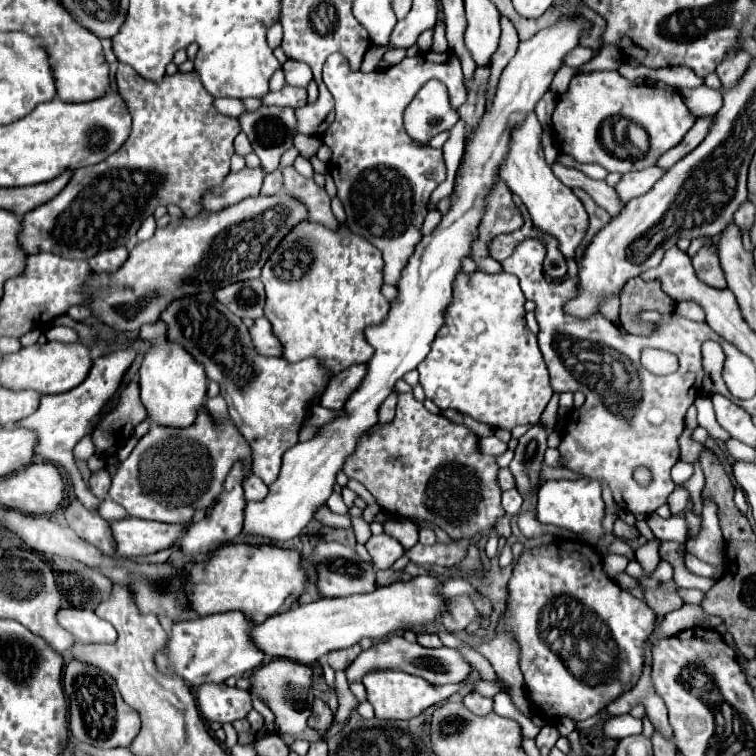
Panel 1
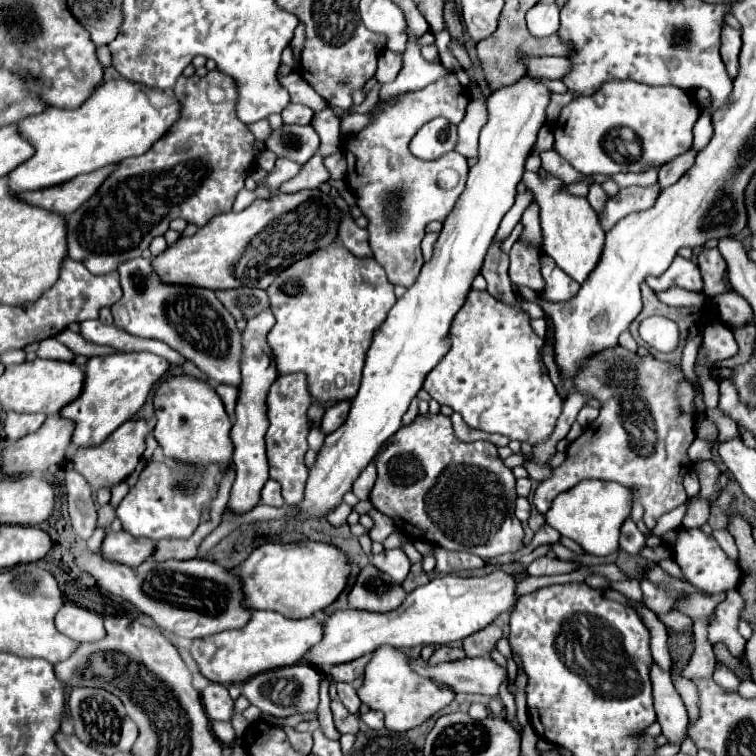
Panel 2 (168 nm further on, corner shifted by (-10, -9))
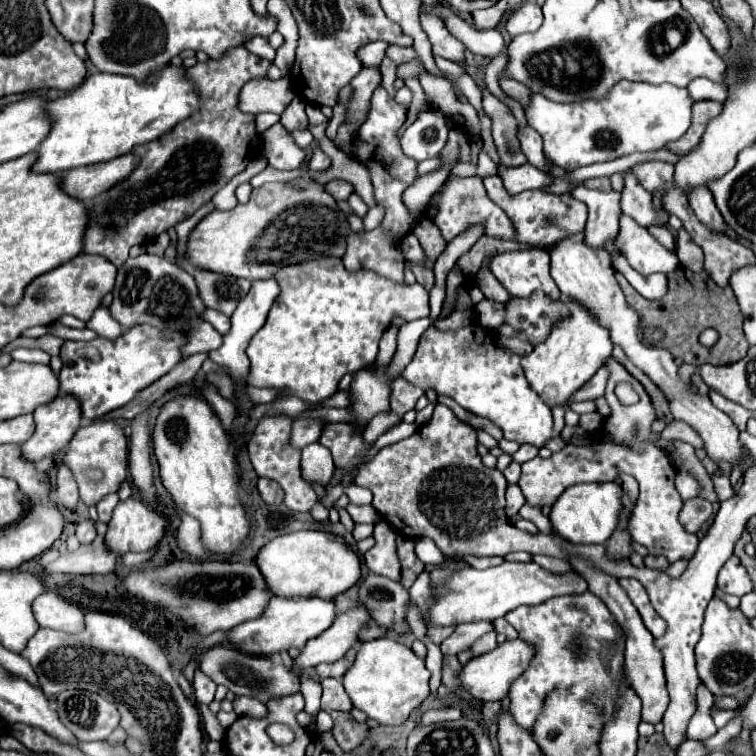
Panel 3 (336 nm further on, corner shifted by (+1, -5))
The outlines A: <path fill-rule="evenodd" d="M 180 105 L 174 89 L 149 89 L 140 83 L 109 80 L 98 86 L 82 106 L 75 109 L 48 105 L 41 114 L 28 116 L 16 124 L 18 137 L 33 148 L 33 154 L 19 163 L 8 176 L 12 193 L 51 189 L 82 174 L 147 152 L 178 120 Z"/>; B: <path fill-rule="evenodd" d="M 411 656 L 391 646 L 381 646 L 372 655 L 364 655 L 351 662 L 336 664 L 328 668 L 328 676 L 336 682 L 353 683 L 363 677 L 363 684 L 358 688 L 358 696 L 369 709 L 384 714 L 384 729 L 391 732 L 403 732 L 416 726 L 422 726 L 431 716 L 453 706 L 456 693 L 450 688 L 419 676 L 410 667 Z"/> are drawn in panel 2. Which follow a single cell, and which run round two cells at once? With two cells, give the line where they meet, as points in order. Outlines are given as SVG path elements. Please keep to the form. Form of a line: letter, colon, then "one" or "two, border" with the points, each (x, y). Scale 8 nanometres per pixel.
A: one
B: two, border (372, 655), (364, 667), (362, 676)

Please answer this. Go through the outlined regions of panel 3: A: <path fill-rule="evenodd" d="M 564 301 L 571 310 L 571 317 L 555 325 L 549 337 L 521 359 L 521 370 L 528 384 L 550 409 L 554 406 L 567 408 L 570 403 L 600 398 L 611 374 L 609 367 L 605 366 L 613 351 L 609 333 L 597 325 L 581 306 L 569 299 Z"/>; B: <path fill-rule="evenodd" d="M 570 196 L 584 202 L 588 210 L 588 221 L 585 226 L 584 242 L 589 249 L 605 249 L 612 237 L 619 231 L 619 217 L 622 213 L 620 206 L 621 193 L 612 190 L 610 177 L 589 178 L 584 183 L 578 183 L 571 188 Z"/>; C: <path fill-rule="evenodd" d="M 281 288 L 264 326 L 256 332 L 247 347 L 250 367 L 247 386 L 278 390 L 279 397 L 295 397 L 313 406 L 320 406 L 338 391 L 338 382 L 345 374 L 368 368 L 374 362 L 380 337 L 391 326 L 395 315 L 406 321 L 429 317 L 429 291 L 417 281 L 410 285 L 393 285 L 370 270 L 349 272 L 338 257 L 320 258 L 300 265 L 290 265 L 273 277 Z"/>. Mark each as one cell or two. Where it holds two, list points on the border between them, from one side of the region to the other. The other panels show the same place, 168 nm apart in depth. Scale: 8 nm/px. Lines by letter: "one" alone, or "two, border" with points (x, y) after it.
A: two, border (604, 365), (570, 399), (570, 402)
B: two, border (583, 184), (603, 191), (612, 190)
C: one

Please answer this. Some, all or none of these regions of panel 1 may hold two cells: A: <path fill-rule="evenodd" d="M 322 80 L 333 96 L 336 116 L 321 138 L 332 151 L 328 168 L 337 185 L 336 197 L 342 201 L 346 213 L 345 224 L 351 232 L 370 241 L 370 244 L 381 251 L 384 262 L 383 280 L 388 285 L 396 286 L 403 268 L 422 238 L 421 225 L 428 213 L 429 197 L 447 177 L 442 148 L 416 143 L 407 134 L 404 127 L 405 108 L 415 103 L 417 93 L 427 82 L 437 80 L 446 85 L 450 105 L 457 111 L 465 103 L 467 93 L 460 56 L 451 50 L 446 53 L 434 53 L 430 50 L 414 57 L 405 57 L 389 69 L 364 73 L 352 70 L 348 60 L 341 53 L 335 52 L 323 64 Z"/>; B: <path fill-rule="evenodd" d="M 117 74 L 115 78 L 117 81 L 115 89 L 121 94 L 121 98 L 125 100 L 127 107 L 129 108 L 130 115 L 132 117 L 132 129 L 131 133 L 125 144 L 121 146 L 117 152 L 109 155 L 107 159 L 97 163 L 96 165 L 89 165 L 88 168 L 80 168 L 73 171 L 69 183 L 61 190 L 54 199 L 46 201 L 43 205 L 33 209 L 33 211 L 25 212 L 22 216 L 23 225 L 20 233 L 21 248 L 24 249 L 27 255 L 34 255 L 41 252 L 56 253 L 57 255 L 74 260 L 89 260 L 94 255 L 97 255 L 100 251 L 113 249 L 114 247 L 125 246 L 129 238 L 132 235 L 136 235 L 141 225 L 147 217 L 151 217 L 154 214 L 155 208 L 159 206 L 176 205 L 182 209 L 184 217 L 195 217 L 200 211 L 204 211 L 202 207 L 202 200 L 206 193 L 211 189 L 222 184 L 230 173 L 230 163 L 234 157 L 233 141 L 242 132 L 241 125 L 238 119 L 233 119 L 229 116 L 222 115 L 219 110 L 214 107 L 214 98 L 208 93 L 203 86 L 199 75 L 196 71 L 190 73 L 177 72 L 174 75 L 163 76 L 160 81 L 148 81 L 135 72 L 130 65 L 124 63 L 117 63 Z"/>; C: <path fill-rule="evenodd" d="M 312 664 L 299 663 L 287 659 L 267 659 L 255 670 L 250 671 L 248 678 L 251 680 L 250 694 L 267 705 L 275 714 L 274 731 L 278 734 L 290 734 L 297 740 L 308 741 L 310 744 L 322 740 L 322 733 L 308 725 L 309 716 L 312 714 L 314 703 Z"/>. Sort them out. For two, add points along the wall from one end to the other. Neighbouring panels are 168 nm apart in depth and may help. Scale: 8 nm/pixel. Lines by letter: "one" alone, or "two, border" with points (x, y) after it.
A: one
B: one
C: one

